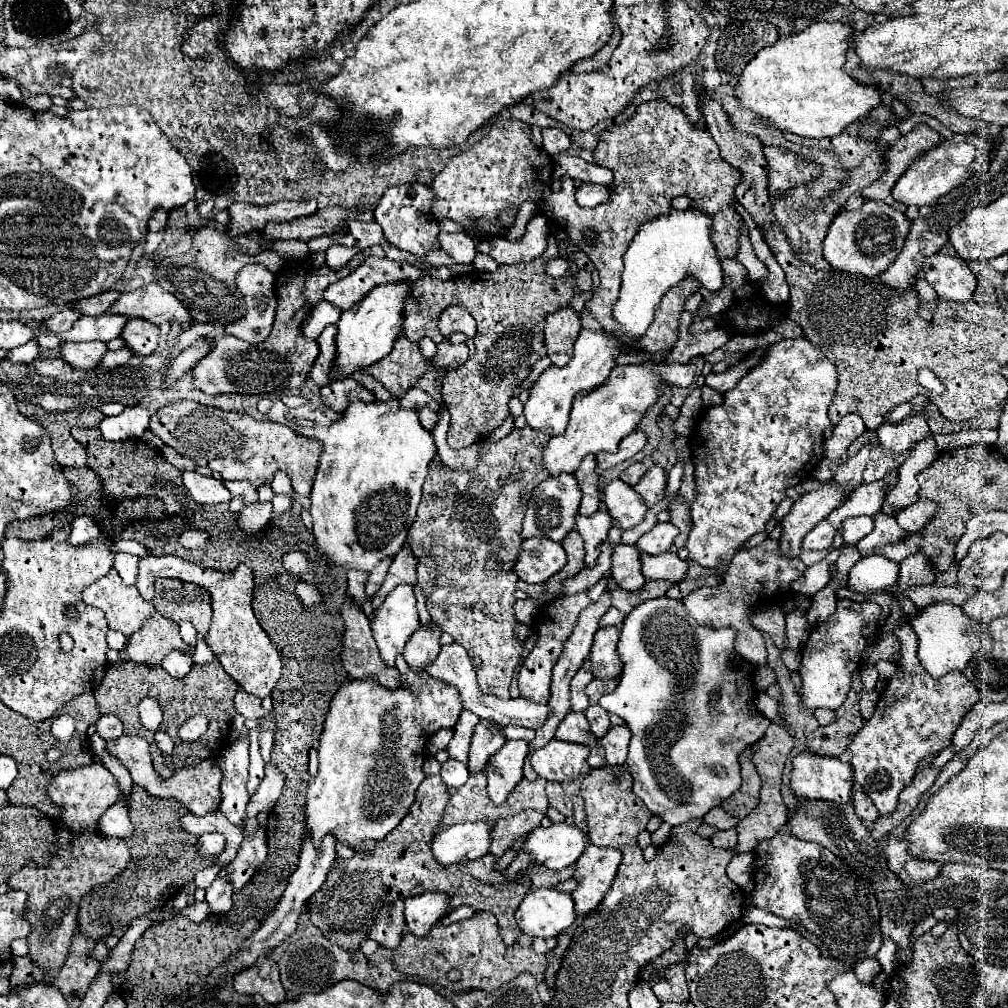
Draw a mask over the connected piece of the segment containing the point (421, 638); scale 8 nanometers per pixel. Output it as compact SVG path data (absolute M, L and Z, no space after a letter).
M434 623L430 625L430 629L420 627L420 629L412 635L412 639L406 643L406 649L404 649L402 657L404 657L406 665L408 665L412 671L422 673L424 667L430 665L432 659L438 655L438 651L440 651L440 643L438 643L440 633L438 633L438 631L440 631L440 629L438 629Z

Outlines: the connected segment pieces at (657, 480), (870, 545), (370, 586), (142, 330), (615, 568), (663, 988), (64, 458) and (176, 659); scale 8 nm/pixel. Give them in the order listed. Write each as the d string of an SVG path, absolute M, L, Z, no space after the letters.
M654 465L634 485L634 491L642 497L646 507L654 507L658 501L664 499L664 487L666 487L666 471L660 465Z
M884 513L873 516L874 529L864 539L856 543L862 558L877 554L875 550L881 546L899 542L908 533L896 522L895 517L888 517Z
M386 557L382 563L378 563L378 567L374 567L374 571L368 573L368 579L366 579L366 583L364 583L364 587L366 587L364 591L366 591L368 597L372 597L372 595L380 589L382 581L384 581L384 577L386 577L386 571L388 571L388 567L390 567L390 563L392 563L392 557Z
M130 319L120 337L132 355L150 355L158 347L158 325L144 319Z
M616 545L612 553L612 567L610 575L616 581L618 587L626 591L638 591L646 583L642 571L640 571L640 551L632 545Z
M684 963L672 965L664 977L660 977L654 985L652 991L660 1001L674 1001L674 1003L686 1003L688 1001L688 985L684 979Z
M72 439L72 443L70 441L66 441L66 443L64 441L52 441L52 449L54 449L54 455L62 467L86 465L86 449L76 439Z
M172 651L164 661L162 661L162 667L174 677L174 679L182 679L190 673L192 669L192 657L188 653L182 653L182 651Z

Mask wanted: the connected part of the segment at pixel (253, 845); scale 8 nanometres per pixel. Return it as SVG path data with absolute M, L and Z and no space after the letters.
M258 829L256 837L246 837L246 839L252 839L252 841L244 841L240 845L236 857L218 874L218 876L227 877L235 891L242 889L250 881L250 877L264 863L266 853L268 853L264 829Z

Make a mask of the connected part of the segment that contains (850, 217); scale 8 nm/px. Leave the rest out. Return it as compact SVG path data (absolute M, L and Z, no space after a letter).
M866 201L862 209L856 211L844 209L834 217L828 235L824 239L824 257L834 269L840 271L862 273L866 277L882 275L902 251L910 227L912 223L902 211L880 201Z

